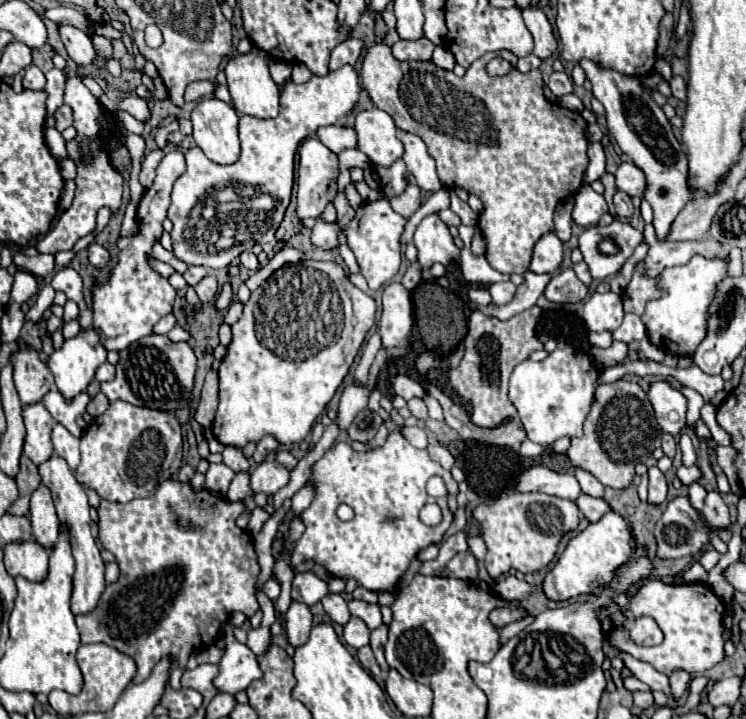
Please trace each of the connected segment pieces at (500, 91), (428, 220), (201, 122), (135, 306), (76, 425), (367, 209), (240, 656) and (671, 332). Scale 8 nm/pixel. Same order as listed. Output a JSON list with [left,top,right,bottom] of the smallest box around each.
[[361,43,587,273],[415,213,461,271],[191,99,239,163],[91,149,185,351],[43,387,91,437],[347,197,405,291],[213,623,263,695],[643,255,725,355]]

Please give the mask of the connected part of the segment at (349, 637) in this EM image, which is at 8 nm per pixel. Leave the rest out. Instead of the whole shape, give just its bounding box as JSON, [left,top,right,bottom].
[343,617,369,649]

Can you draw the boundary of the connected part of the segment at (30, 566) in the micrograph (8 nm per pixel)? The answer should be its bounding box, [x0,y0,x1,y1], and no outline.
[5,541,47,581]

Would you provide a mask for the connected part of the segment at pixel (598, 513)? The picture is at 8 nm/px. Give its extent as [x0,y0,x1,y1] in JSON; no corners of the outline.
[575,493,611,523]

